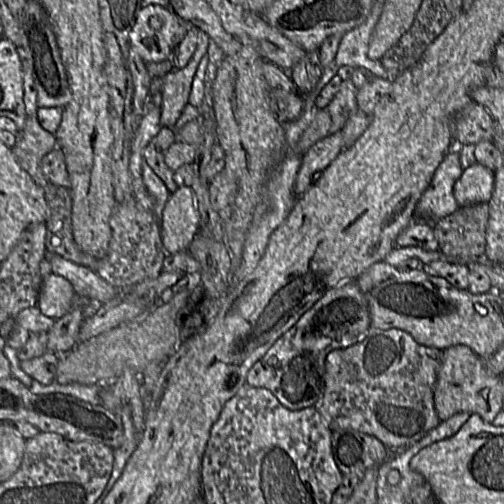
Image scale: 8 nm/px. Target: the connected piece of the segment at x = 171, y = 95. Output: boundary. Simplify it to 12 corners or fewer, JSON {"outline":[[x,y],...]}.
{"outline":[[209,36],[189,63],[163,76],[160,123],[174,130],[189,102],[192,82],[207,51]]}

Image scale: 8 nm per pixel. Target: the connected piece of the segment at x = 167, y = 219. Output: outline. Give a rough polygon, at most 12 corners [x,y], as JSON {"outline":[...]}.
{"outline":[[191,186],[170,196],[159,218],[168,255],[185,250],[200,228]]}

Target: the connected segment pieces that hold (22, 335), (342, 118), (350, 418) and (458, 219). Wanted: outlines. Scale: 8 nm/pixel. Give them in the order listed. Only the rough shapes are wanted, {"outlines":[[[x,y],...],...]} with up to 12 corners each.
{"outlines":[[[37,306],[14,318],[7,344],[21,349],[29,336],[49,331],[55,319]],[[343,80],[325,108],[332,124],[328,134],[341,131],[351,111],[357,110],[358,88]],[[370,327],[325,359],[332,431],[399,451],[437,427],[444,350]],[[487,203],[433,224],[438,250],[459,264],[485,256]]]}

